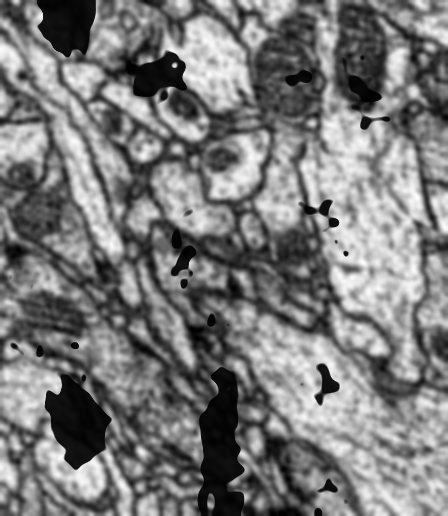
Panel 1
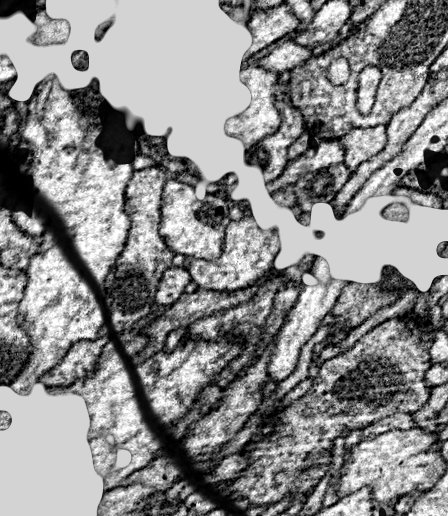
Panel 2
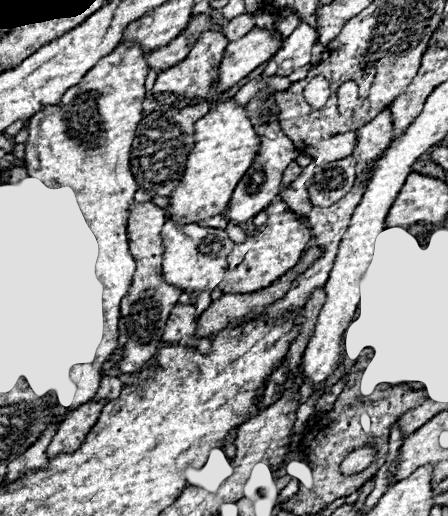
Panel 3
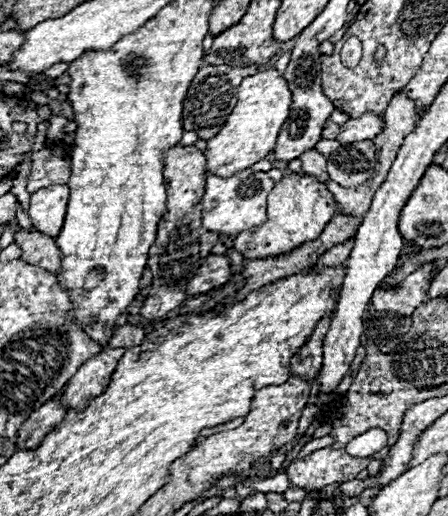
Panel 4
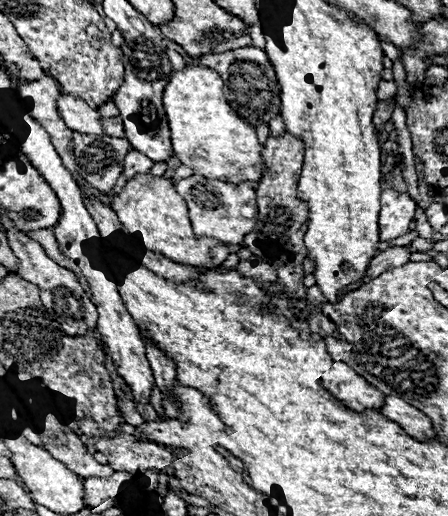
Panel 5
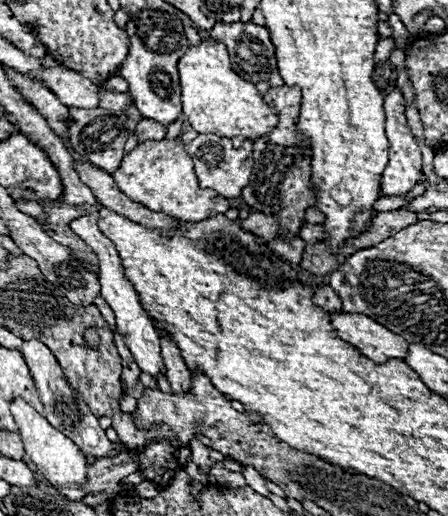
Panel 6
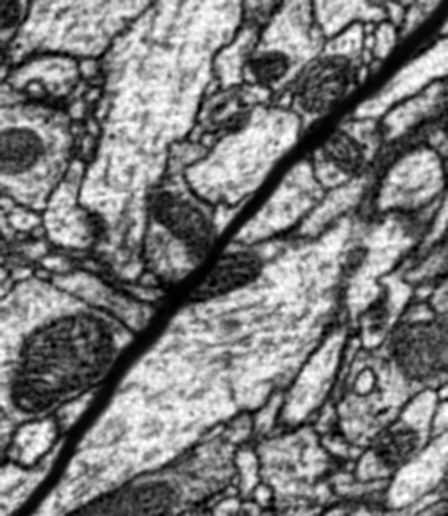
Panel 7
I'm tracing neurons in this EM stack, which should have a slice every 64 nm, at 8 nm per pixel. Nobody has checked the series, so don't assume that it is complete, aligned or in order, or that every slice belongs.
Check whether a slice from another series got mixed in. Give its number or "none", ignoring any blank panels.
none

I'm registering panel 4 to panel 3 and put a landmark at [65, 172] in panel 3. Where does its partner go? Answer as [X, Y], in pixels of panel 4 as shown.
[110, 116]

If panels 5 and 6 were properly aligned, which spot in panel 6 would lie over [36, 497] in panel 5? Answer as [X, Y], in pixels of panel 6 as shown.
[48, 480]

